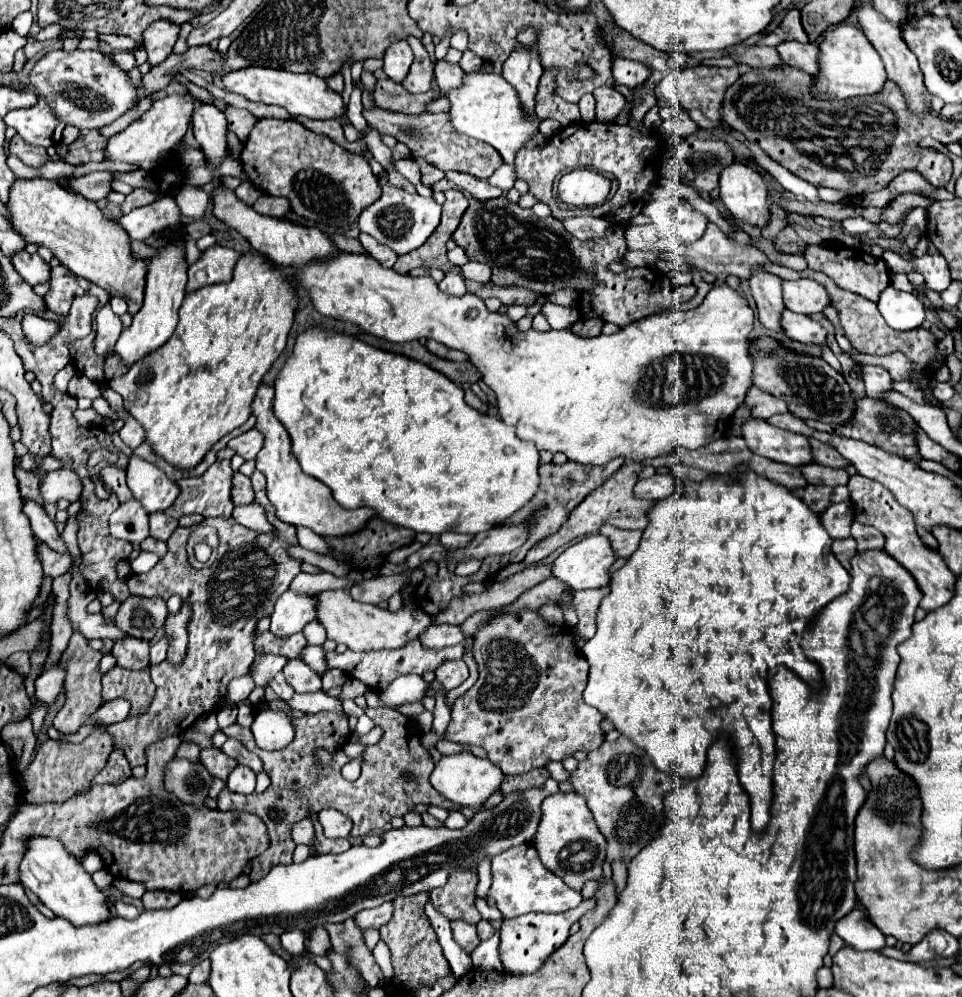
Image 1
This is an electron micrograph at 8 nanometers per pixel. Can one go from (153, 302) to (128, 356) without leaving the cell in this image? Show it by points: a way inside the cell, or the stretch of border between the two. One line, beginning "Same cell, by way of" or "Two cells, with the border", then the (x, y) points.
Same cell, by way of (138, 340)

